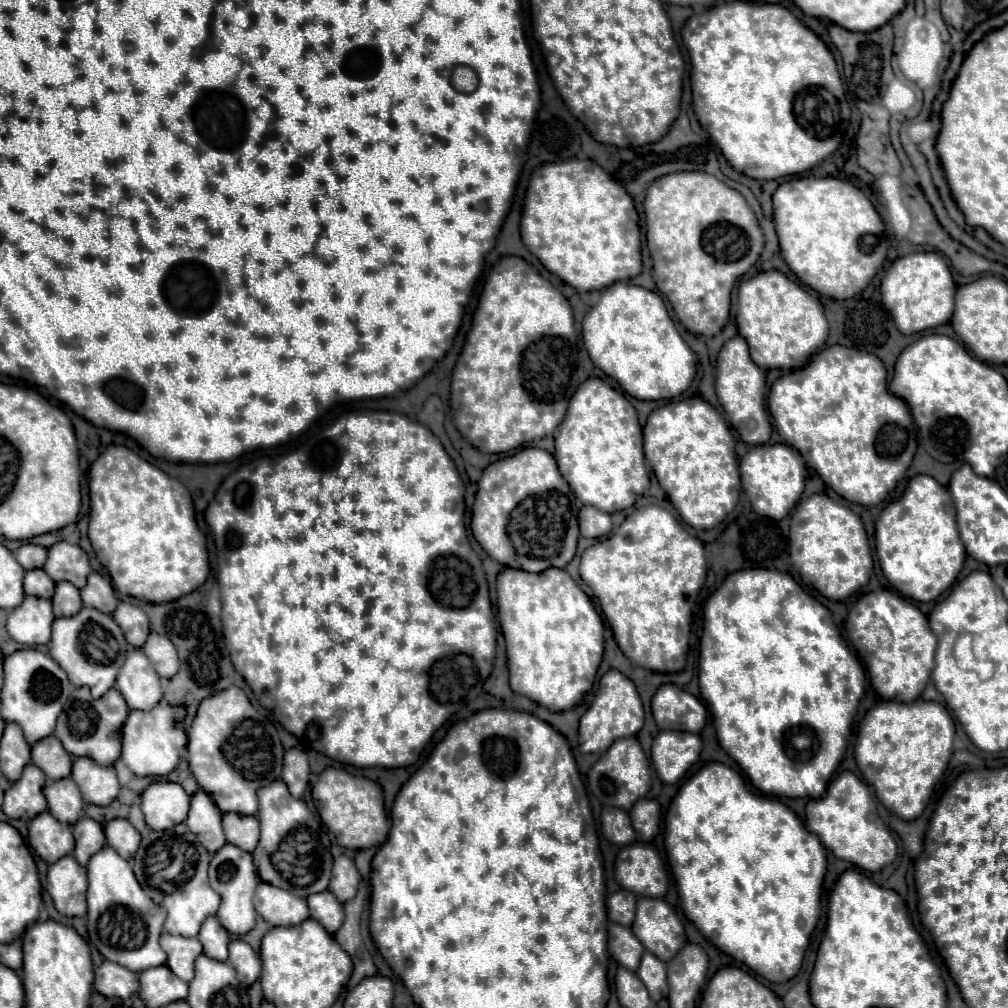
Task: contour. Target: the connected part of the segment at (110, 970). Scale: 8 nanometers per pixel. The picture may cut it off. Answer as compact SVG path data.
M105 960L95 970L95 990L107 998L131 998L139 990L137 974Z

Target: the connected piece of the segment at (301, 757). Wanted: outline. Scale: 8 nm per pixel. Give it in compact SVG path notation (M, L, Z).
M289 748L283 756L283 772L281 780L289 786L293 798L301 798L309 784L309 762L307 754L299 748Z

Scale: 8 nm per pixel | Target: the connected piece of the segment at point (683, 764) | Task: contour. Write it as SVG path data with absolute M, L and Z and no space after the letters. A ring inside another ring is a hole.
M663 730L653 740L651 762L663 782L675 784L697 762L699 752L701 752L699 734Z

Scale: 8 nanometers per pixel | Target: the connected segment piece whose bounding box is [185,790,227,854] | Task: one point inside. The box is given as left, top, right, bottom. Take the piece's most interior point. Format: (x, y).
(204, 820)

